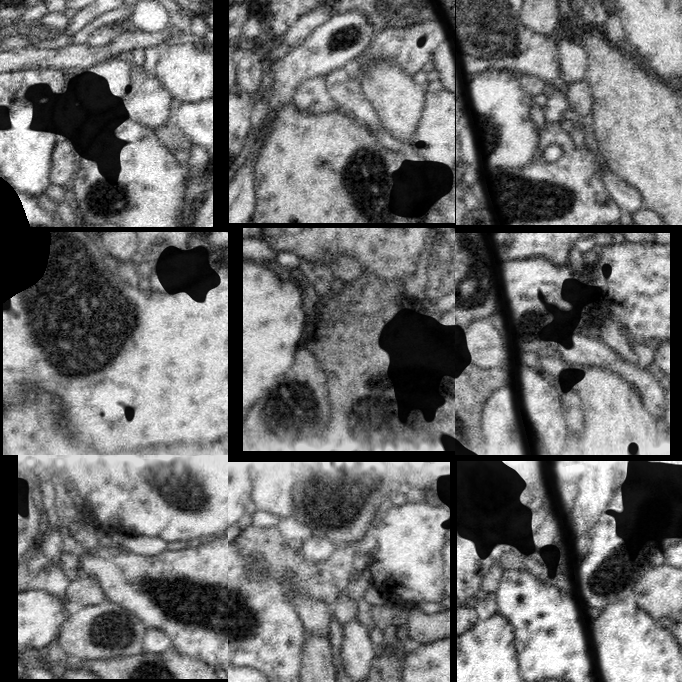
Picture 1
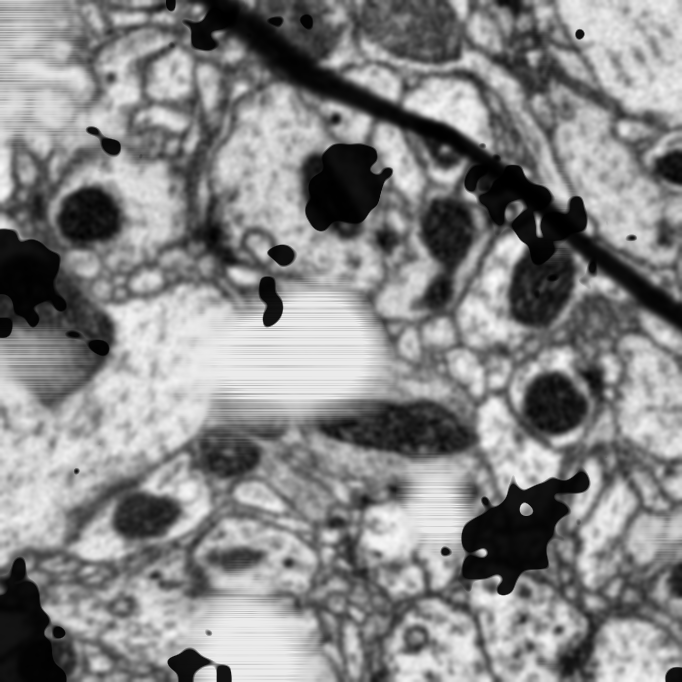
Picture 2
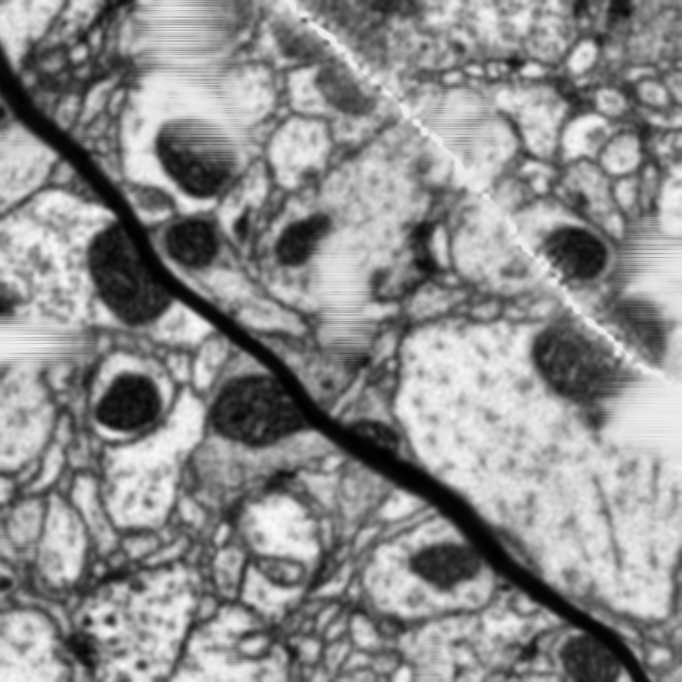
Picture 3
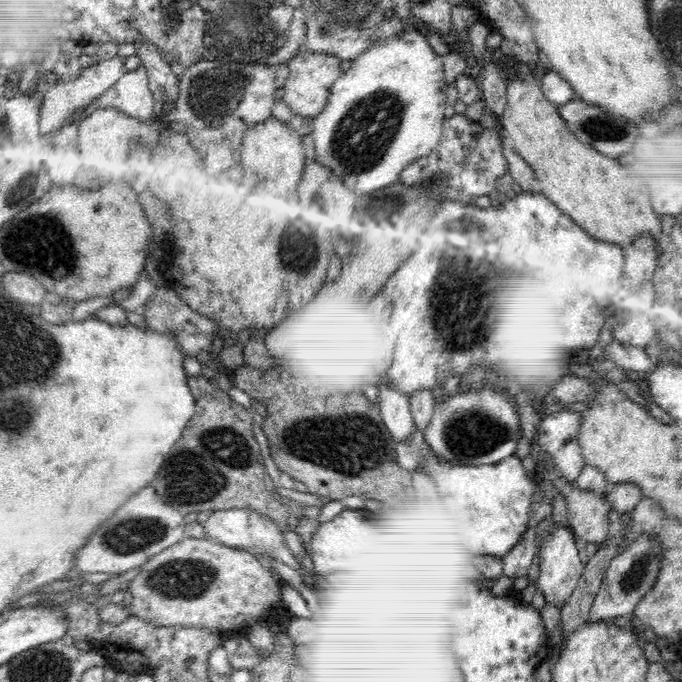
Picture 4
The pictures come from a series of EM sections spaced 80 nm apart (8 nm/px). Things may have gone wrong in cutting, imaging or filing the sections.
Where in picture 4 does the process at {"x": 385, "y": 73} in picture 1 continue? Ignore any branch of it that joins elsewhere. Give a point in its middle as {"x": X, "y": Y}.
{"x": 272, "y": 156}

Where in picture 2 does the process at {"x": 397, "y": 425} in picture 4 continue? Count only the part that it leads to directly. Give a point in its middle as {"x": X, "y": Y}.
{"x": 468, "y": 369}

